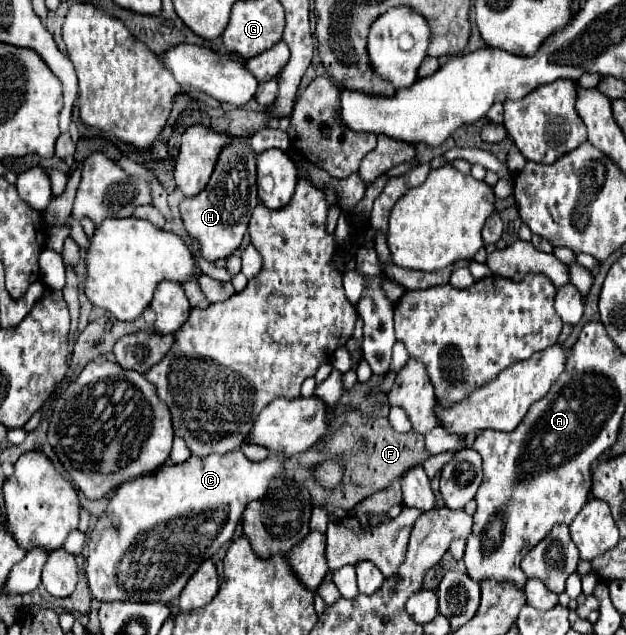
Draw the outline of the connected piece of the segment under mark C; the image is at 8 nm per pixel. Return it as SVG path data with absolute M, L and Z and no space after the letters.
M241 450L211 454L205 458L191 456L181 464L165 464L151 476L141 476L121 484L111 496L107 510L99 516L89 534L85 574L93 598L101 602L111 600L135 600L135 602L171 602L175 600L193 572L211 558L223 544L233 538L235 526L243 516L249 502L267 494L269 482L285 474L285 458L271 454L265 462L249 462Z

